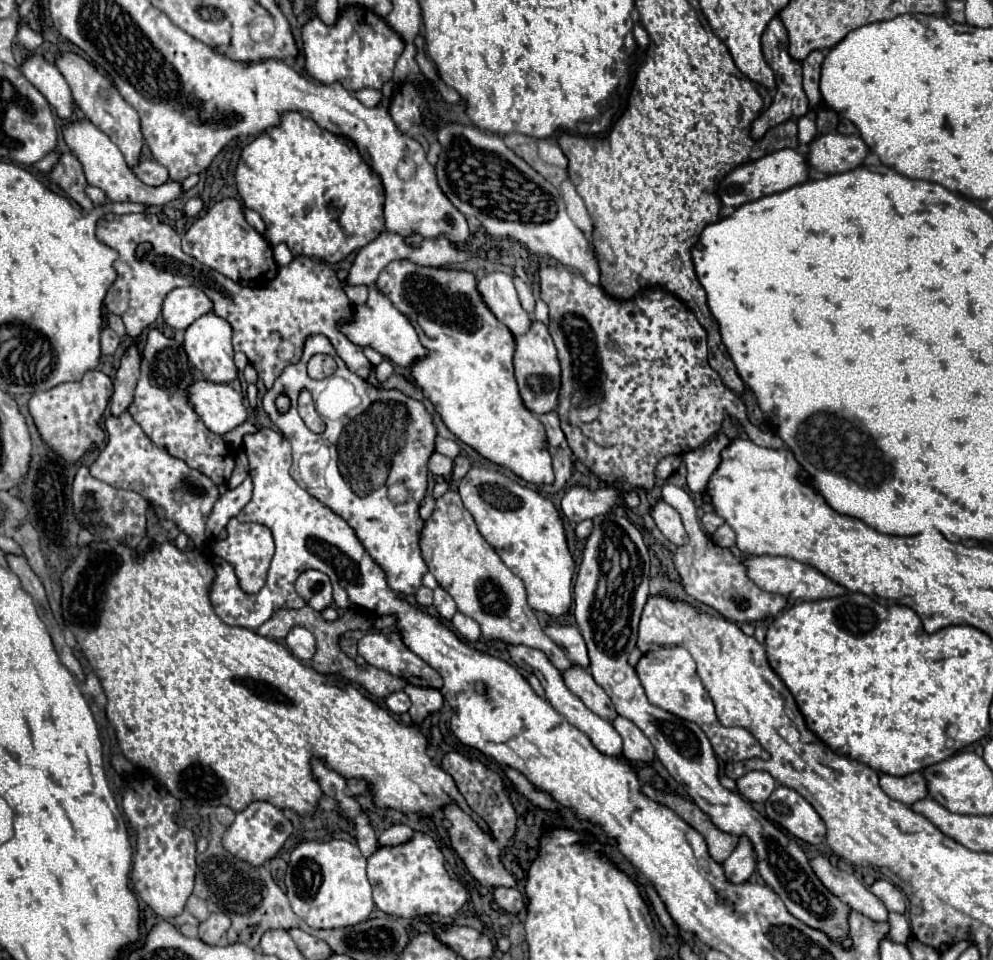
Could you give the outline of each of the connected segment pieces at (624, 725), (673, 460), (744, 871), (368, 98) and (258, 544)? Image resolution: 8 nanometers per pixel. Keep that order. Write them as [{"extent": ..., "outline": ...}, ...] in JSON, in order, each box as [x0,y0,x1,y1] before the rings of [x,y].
[{"extent":[614,717,656,765],"outline":[[[616,717],[614,729],[620,733],[620,737],[624,741],[624,757],[626,759],[630,759],[634,763],[644,763],[644,765],[654,763],[656,755],[654,755],[652,743],[632,721],[628,721],[624,717]]]},{"extent":[656,455,682,481],"outline":[[[666,455],[664,459],[660,459],[658,467],[656,467],[656,477],[666,481],[682,463],[682,455]]]},{"extent":[722,837,756,885],"outline":[[[740,837],[738,847],[734,849],[734,853],[722,863],[724,867],[724,875],[730,883],[740,885],[746,883],[748,877],[754,873],[756,869],[756,855],[752,849],[752,843],[746,837]]]},{"extent":[354,89,382,107],"outline":[[[362,89],[362,91],[356,91],[354,97],[364,103],[366,107],[376,107],[382,103],[382,91],[376,91],[376,89]]]},{"extent":[214,519,274,593],"outline":[[[230,519],[228,523],[228,539],[214,543],[214,553],[226,561],[230,561],[240,579],[240,587],[250,593],[258,593],[266,581],[266,573],[274,555],[272,531],[268,527],[260,527],[260,523],[240,523],[238,519]]]}]

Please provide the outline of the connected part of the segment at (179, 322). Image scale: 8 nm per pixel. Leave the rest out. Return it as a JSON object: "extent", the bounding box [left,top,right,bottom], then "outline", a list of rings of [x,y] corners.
{"extent":[162,287,212,329],"outline":[[[178,287],[172,289],[162,307],[162,315],[172,329],[186,329],[198,317],[212,311],[212,301],[198,287]]]}

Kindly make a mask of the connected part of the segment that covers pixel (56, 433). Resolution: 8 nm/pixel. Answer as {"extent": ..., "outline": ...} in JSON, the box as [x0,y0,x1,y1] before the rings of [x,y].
{"extent":[28,369,112,465],"outline":[[[94,369],[88,371],[78,383],[62,383],[50,391],[32,395],[32,399],[28,401],[28,411],[44,443],[48,443],[48,447],[52,447],[52,451],[56,451],[60,459],[74,465],[106,441],[106,431],[102,429],[100,421],[108,409],[110,397],[112,379],[100,369]]]}

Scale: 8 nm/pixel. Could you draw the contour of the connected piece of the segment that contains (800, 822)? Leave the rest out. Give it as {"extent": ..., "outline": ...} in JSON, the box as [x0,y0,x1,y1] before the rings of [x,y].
{"extent":[766,787,826,845],"outline":[[[776,787],[774,793],[766,801],[766,817],[794,837],[820,845],[826,839],[826,825],[814,807],[794,789],[790,787]]]}

